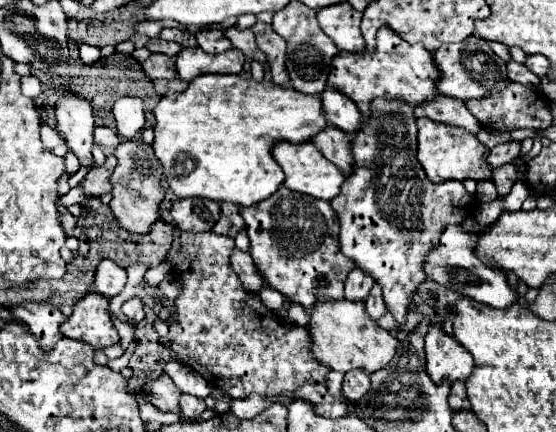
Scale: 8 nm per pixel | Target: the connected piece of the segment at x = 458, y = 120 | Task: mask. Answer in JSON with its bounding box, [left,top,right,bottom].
[422,94,482,134]

